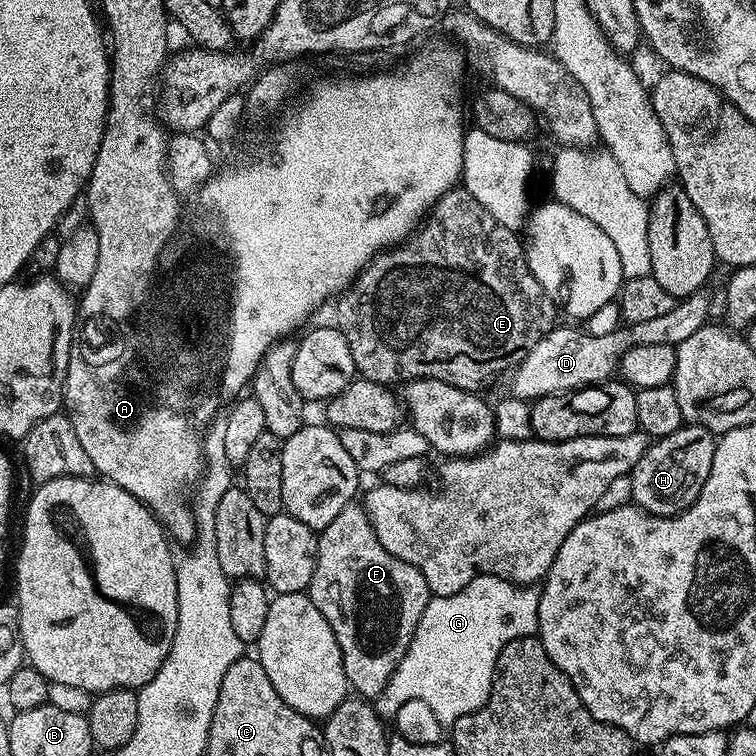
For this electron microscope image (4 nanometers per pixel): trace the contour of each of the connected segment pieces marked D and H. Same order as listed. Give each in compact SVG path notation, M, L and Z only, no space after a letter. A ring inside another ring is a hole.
M701 290L690 294L676 303L670 310L670 314L661 314L659 318L650 318L650 322L638 322L637 324L621 326L617 328L614 334L591 336L590 333L581 330L579 327L576 327L577 329L563 328L563 326L553 328L548 335L536 343L534 350L530 350L530 354L526 354L526 358L521 364L511 369L511 395L517 400L531 402L539 400L541 396L555 396L557 392L571 392L577 388L603 385L611 377L608 375L612 371L613 373L617 371L620 360L629 348L653 345L666 346L667 344L675 346L684 342L686 338L689 338L690 334L694 334L699 328L707 325L710 320L710 302L713 297L706 293L707 291Z
M685 423L674 434L653 439L630 473L631 503L651 516L679 516L698 498L714 462L717 437L697 424Z

